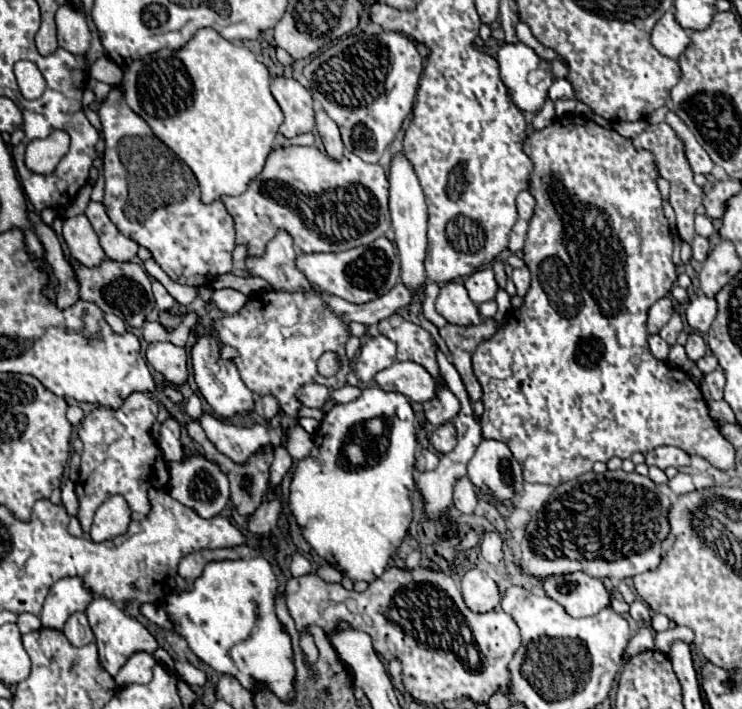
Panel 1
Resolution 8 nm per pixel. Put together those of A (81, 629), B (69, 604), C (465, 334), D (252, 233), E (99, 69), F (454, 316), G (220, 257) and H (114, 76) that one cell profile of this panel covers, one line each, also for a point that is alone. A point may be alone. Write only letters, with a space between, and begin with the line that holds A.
A
B
C
D
E H
F
G

